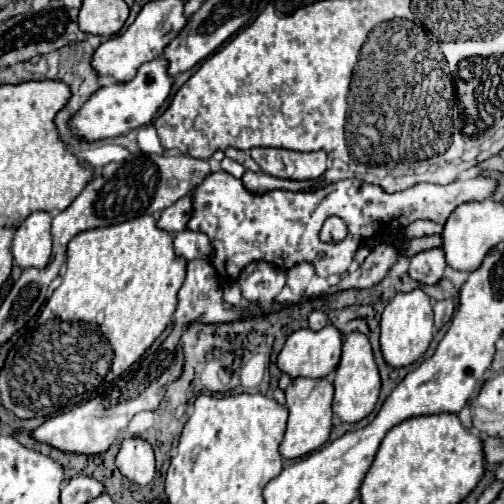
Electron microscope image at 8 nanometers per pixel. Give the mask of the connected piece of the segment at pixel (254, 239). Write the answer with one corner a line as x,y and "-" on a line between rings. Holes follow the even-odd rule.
209,172
189,192
193,208
187,230
197,230
209,236
213,246
209,262
217,270
223,286
237,282
241,270
259,260
283,268
283,272
301,262
309,262
317,276
327,278
331,274
343,274
353,262
355,250
373,236
381,236
381,230
399,230
415,220
433,220
443,224
443,220
447,220
459,204
485,200
493,194
495,186
495,180
489,178
471,178
455,180
445,186
421,182
409,190
389,194
381,186
349,178
313,192
271,190
265,194
253,194
239,178
233,178
227,172
-
329,216
343,218
349,228
347,238
339,244
325,244
319,240
319,228

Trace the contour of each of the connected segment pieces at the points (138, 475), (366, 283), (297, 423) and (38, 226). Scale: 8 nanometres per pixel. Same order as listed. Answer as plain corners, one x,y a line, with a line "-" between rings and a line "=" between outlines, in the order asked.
127,438
121,442
121,450
115,460
119,472
135,484
149,484
155,476
153,448
143,438
=
377,244
373,246
371,254
365,258
365,262
355,272
345,274
337,286
331,286
331,292
341,292
349,288
371,288
387,276
387,270
391,268
395,260
397,260
395,246
=
295,378
285,390
285,408
289,412
287,418
287,430
281,440
279,452
283,458
301,458
305,454
315,452
329,440
331,432
331,400
333,400
333,388
327,378
=
33,212
15,232
13,258
21,268
45,268
51,258
51,214

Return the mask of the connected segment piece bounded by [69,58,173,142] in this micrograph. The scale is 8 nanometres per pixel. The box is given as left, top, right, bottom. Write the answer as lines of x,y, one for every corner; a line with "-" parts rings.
155,58
143,64
137,70
135,78
129,80
127,84
111,84
93,92
89,100
81,106
81,110
71,116
69,126
75,130
77,138
81,138
83,142
115,138
135,128
141,128
153,120
155,112
169,96
171,84
173,84
173,78
167,74
167,62
163,58

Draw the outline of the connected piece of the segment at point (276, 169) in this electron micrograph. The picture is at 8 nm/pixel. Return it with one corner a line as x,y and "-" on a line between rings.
251,148
251,158
265,174
289,180
313,180
327,170
327,154
285,148

